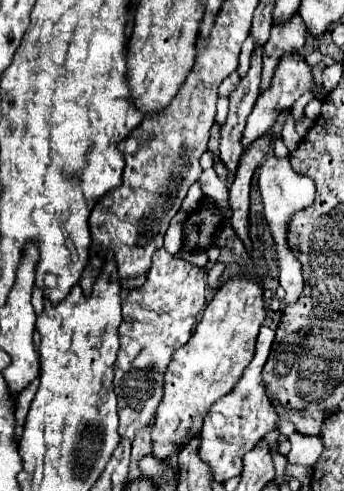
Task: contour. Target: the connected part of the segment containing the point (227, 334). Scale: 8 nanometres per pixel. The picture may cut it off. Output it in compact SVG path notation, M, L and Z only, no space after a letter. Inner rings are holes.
M255 275L229 279L203 311L201 321L195 327L193 337L185 347L177 349L165 375L165 395L155 413L155 425L151 429L153 457L167 459L183 449L181 443L189 443L199 435L203 417L211 405L233 391L241 379L245 367L253 359L259 327L265 319L263 289Z

